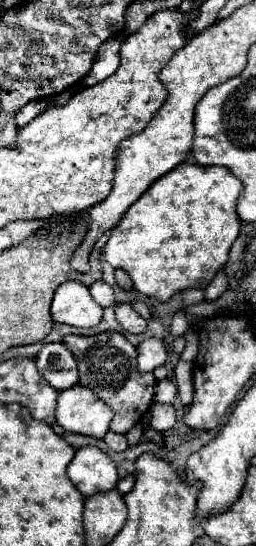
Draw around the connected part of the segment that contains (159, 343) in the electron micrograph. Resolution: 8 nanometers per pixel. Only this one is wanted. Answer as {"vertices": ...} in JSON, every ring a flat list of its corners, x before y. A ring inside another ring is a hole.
{"vertices":[[145,339,139,347,137,347,137,367,141,373,153,371,155,367,163,365,167,359,167,351,165,351,165,343,163,339]]}

